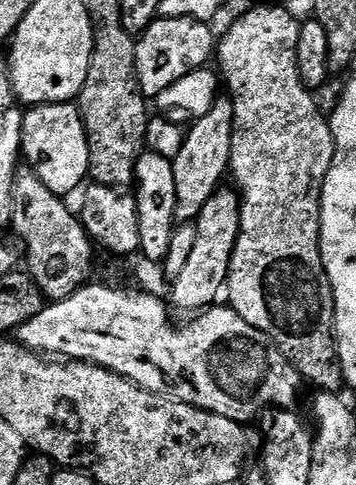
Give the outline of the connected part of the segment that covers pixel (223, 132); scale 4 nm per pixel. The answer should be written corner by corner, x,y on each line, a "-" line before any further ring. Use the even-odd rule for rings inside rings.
226,96
216,99
209,112
185,131
180,152
172,160
176,176
176,212
179,223
193,223
204,204
208,204
210,197
223,185
222,177
227,177
230,168
233,131
234,103

